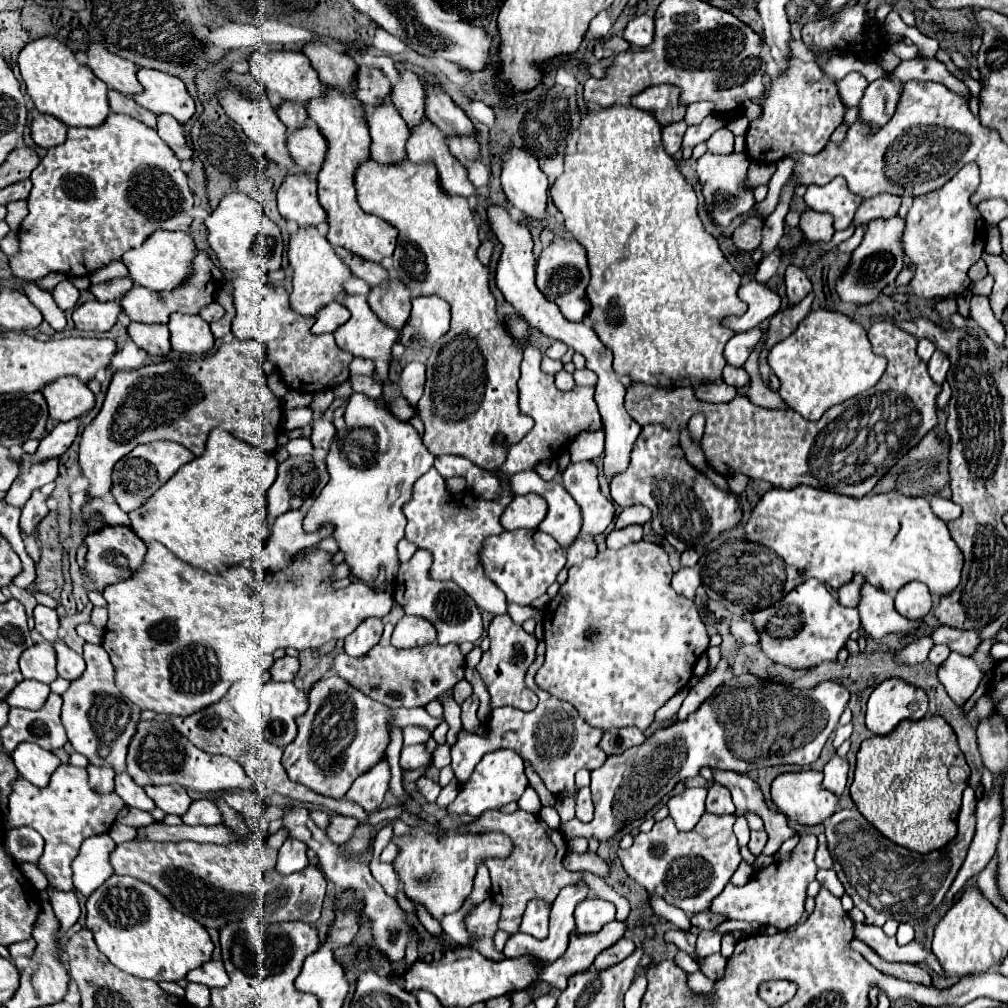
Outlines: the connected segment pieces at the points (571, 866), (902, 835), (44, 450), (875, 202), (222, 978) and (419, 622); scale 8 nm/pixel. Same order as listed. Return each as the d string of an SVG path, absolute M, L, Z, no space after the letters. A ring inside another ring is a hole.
M570 852L566 858L564 858L564 866L572 872L592 872L596 876L606 876L608 874L608 864L604 860L600 860L596 854L590 854L590 852L584 852L584 854L576 854L576 852Z
M926 716L922 720L902 720L890 734L886 736L872 736L862 742L858 750L858 762L854 772L854 782L850 786L852 800L860 814L876 826L886 838L890 838L894 844L904 846L908 850L916 850L920 854L928 854L932 850L944 848L952 836L958 834L956 820L962 804L962 792L968 786L954 784L948 776L948 770L952 766L960 766L966 772L970 772L962 750L958 748L956 734L952 726L940 718L940 716Z
M76 418L76 420L68 420L68 422L60 422L50 434L46 434L42 440L40 440L40 446L36 450L34 456L28 456L28 454L22 454L20 460L22 464L26 462L36 462L36 460L46 460L48 456L62 456L70 444L74 442L76 434L78 434L78 426L80 426L80 420L82 418Z
M886 192L872 196L872 198L866 198L858 206L858 212L854 216L854 224L860 226L860 224L868 224L874 218L892 218L898 214L900 202L902 202L900 196L892 196Z
M210 960L206 964L202 964L200 968L196 970L190 970L186 974L186 980L188 982L194 982L194 984L204 984L208 988L222 988L230 982L226 970L224 970L224 964L222 962L216 962L216 960Z
M404 616L392 632L394 648L414 648L414 646L430 644L434 640L436 640L434 626L428 620L416 616Z

